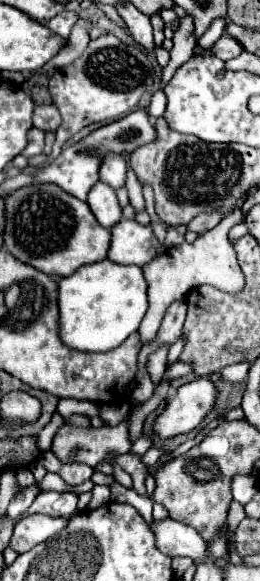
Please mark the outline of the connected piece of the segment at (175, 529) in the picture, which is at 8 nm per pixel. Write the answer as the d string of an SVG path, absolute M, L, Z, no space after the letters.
M174 519L152 521L150 531L156 537L156 547L170 557L192 557L196 563L206 557L206 541L194 533L188 525L182 525Z

